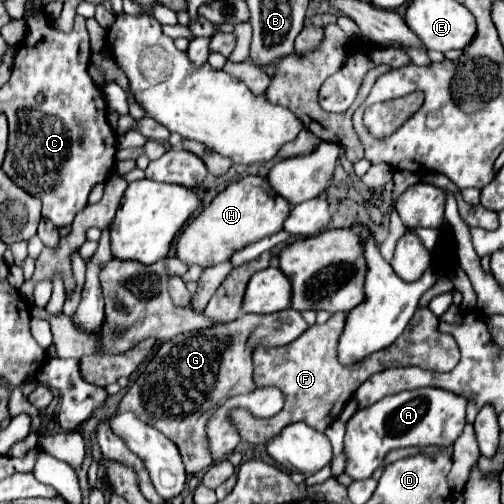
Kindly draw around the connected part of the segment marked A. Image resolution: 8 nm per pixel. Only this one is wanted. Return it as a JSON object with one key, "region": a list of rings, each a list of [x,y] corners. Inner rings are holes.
{"region":[[[420,388],[410,392],[398,392],[382,398],[380,402],[356,412],[346,424],[344,454],[346,474],[352,480],[370,478],[376,468],[382,466],[388,452],[406,446],[452,446],[466,426],[466,402],[464,398],[440,390]]]}

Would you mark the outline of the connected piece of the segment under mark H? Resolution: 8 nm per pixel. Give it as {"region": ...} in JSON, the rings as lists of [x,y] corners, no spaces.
{"region":[[[246,176],[230,184],[200,214],[190,218],[176,242],[176,256],[190,266],[200,264],[206,268],[220,264],[240,248],[246,248],[256,240],[280,232],[290,210],[292,204],[288,204],[288,200],[284,200],[282,196],[276,196],[266,178]]]}

